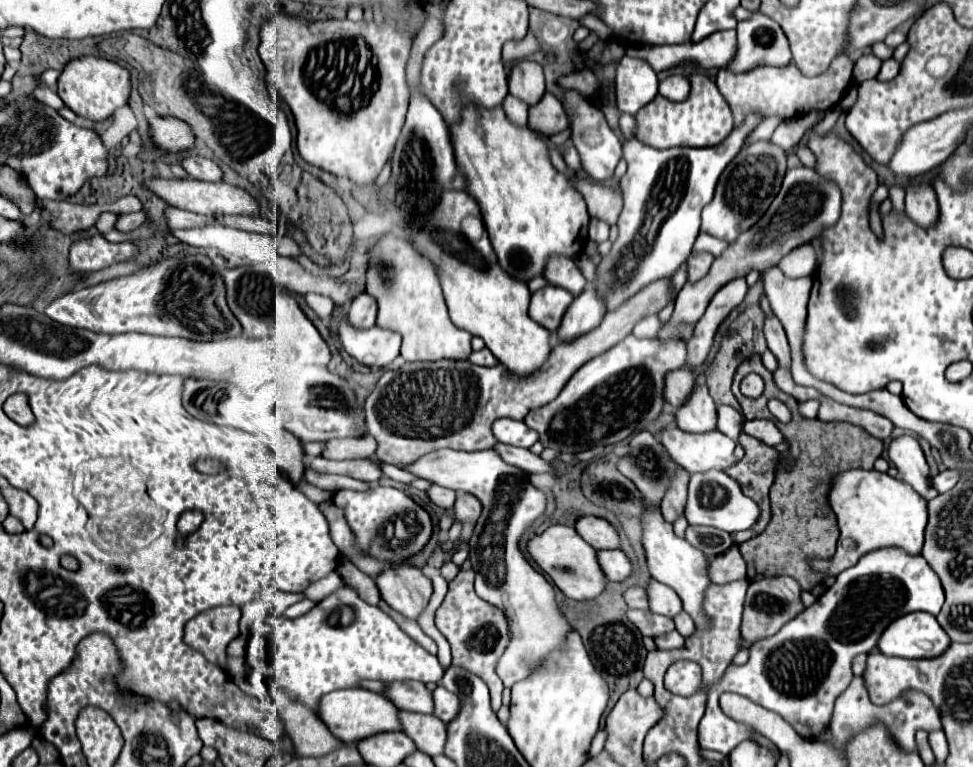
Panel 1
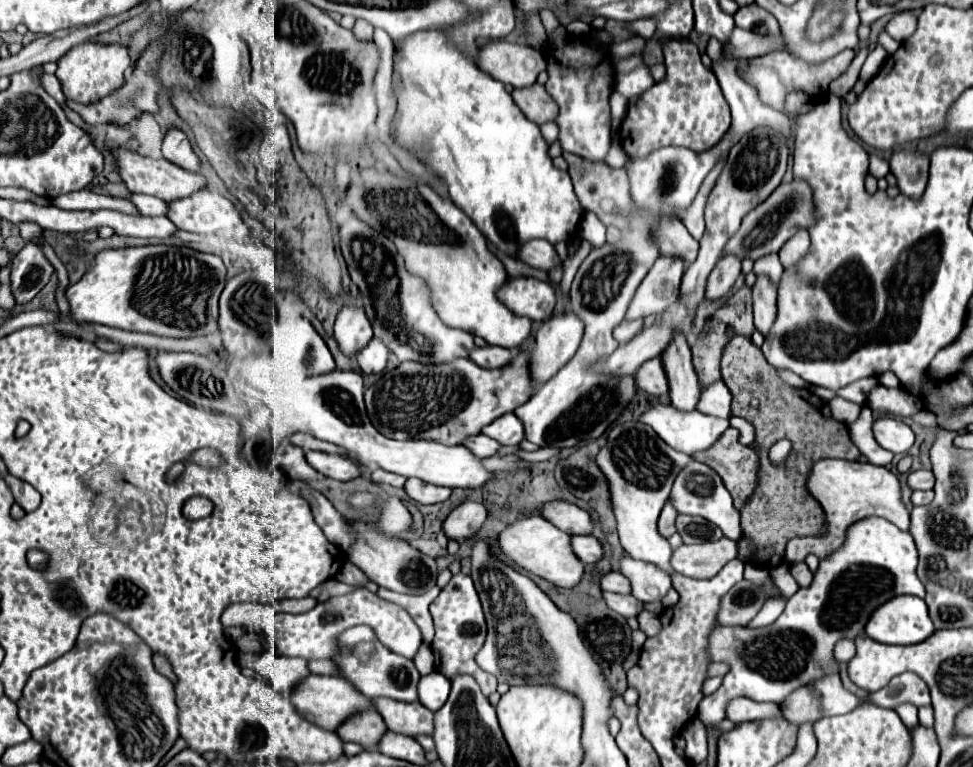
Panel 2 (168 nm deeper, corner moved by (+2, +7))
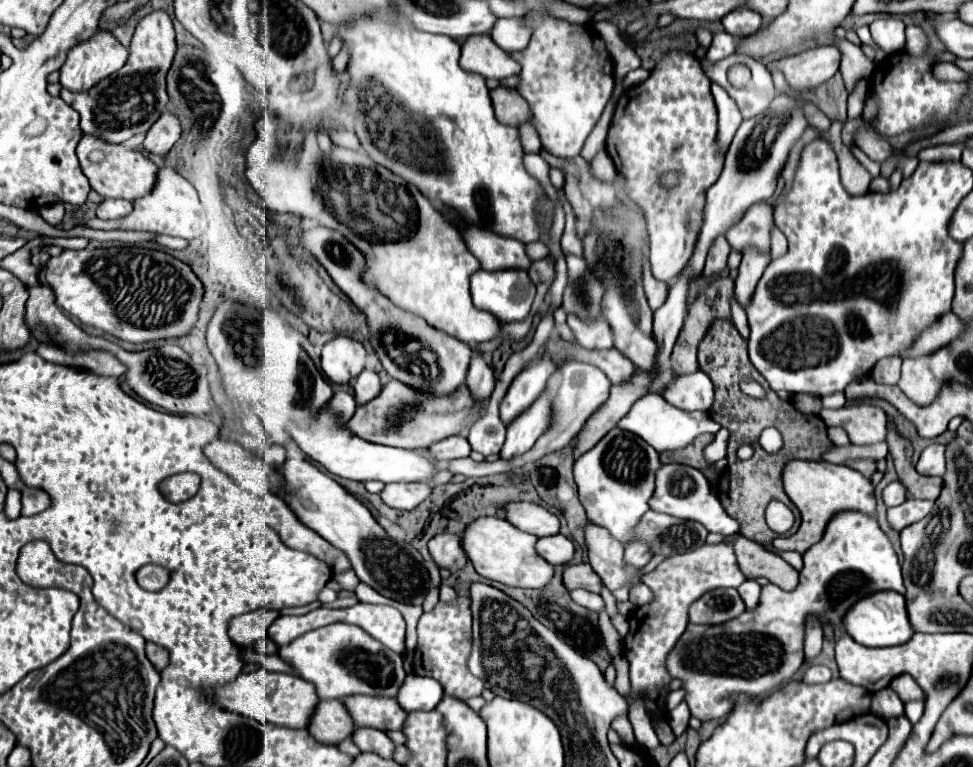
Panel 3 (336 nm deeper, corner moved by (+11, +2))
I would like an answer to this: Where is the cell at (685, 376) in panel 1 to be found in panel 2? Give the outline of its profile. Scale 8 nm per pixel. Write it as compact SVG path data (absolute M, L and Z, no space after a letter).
M661 359L645 361L635 373L635 383L639 389L643 389L651 395L667 395L669 393L669 385L667 385L667 377L665 377L663 365L661 365Z

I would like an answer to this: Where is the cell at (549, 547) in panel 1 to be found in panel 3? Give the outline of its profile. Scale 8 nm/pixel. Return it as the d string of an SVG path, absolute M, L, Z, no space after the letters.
M482 518L470 524L464 532L464 550L476 572L488 580L518 588L544 588L554 578L554 566L548 564L536 550L538 536L518 530L502 518Z

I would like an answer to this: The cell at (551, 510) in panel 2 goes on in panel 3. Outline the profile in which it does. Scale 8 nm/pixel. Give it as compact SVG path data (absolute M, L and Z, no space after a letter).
M514 502L506 504L506 520L516 524L516 528L536 534L536 536L554 536L560 532L560 520L556 514L546 510L544 506L532 502Z

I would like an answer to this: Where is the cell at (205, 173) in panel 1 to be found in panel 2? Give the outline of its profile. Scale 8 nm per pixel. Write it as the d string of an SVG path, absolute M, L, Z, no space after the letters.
M175 127L167 129L161 151L167 161L177 163L187 171L199 171L199 157L193 153L191 143L181 129L175 129Z

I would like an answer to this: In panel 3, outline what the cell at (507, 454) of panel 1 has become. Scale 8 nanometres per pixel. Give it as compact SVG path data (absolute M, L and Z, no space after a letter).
M450 436L448 440L432 444L430 452L434 454L436 460L456 460L456 458L468 458L472 446L464 436Z

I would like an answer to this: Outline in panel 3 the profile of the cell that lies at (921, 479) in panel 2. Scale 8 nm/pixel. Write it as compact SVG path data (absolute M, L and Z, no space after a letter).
M896 480L896 482L890 482L890 484L884 488L882 498L884 498L886 506L898 506L898 504L902 504L902 502L906 500L906 494L908 494L906 486L904 486L900 480Z

